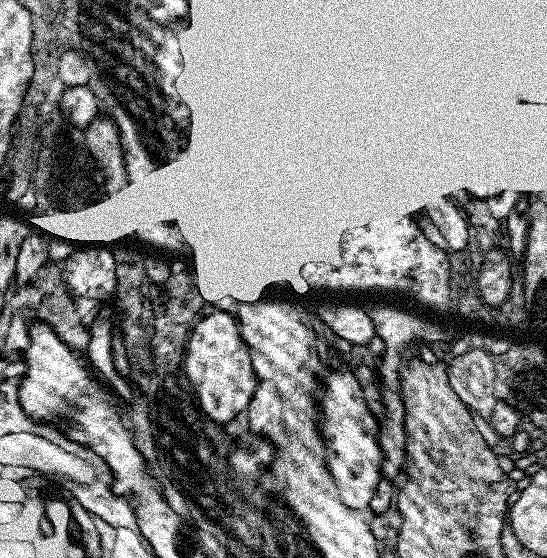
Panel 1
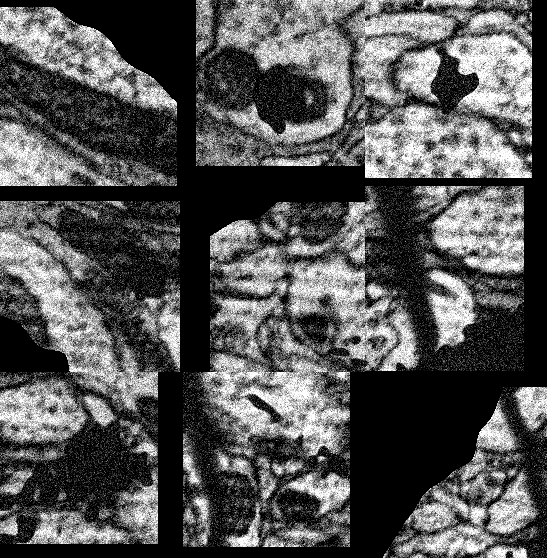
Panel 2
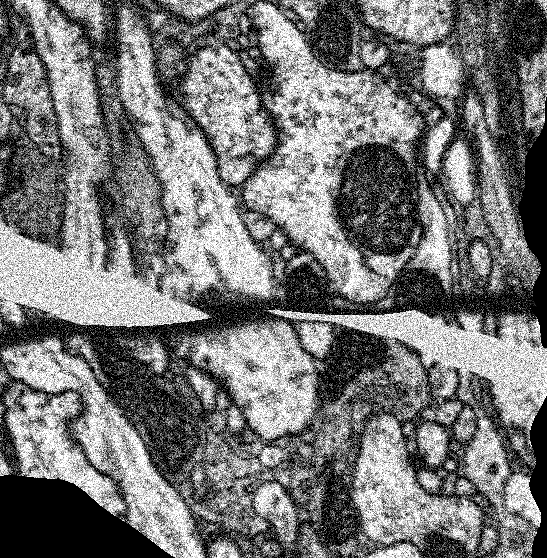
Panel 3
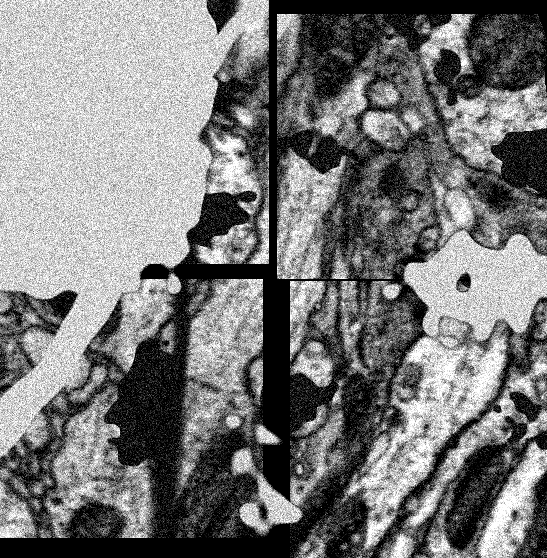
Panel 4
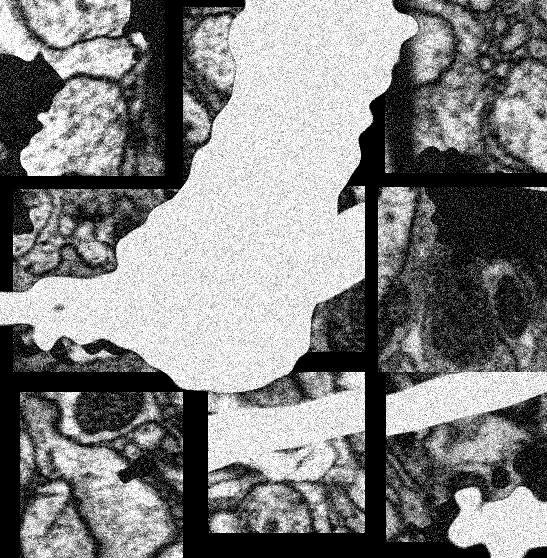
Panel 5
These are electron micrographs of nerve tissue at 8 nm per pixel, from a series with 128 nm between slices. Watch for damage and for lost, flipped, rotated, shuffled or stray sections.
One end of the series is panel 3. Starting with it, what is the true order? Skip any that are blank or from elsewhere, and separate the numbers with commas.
3, 4, 1, 5, 2

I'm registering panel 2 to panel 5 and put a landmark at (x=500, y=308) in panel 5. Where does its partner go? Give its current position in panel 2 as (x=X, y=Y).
(x=155, y=223)

